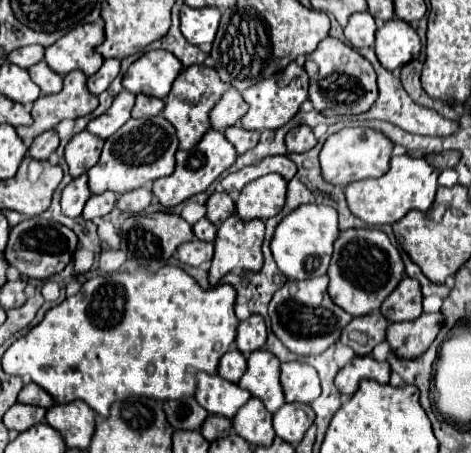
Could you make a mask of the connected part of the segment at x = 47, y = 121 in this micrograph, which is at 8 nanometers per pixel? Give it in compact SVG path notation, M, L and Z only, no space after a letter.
M72 71L72 73L68 73L64 77L64 89L60 93L56 93L56 95L40 95L34 101L34 107L32 107L34 123L30 127L18 127L16 131L22 137L22 141L26 145L30 145L34 137L38 137L40 133L48 131L48 129L54 129L62 119L78 119L78 117L84 117L84 115L92 113L96 107L98 107L98 97L92 95L86 89L86 75L82 71Z

